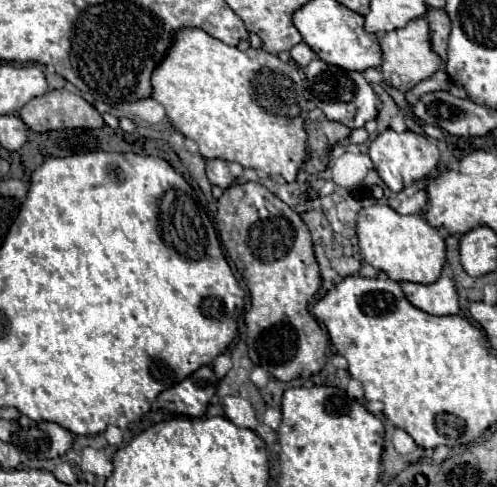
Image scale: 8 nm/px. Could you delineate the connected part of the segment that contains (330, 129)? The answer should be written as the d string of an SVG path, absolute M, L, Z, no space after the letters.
M313 109L307 115L305 129L309 133L309 155L311 159L305 161L303 169L309 173L319 173L325 171L329 165L329 151L341 143L341 131L343 131L343 141L349 139L351 129L347 125L339 125L337 121L327 121L323 117L321 109Z

